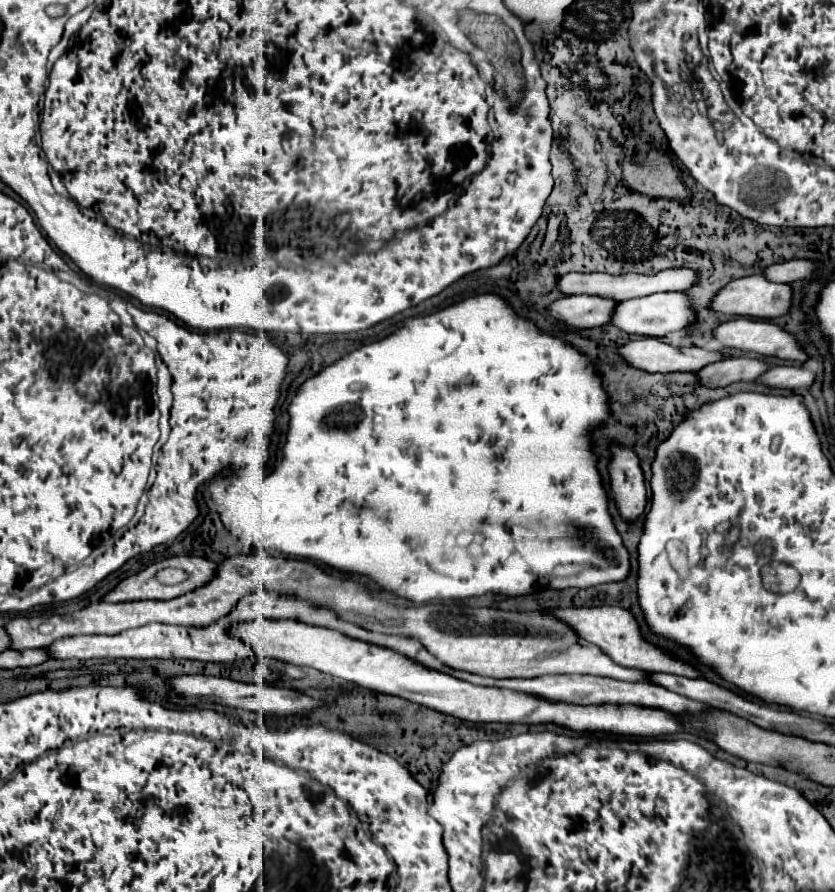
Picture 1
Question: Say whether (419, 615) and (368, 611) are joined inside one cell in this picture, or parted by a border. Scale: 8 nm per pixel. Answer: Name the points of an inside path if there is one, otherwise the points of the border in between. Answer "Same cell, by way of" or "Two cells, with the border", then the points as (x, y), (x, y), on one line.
Same cell, by way of (393, 613)

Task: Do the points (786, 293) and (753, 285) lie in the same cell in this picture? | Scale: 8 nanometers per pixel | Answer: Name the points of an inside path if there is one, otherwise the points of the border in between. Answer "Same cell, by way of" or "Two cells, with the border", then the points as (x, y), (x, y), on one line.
Same cell, by way of (770, 290)

